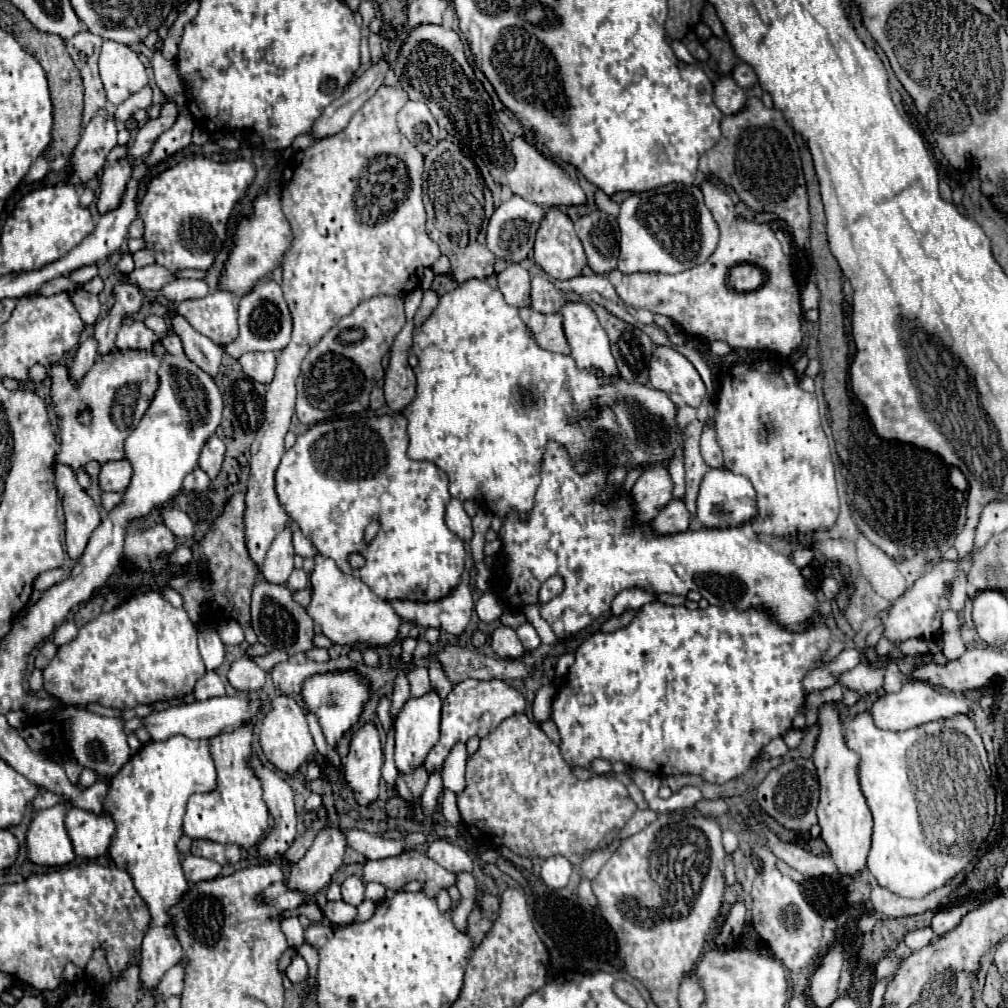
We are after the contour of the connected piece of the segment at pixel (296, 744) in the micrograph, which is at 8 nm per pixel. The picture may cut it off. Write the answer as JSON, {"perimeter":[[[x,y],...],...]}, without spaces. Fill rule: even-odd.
{"perimeter":[[[278,696],[272,700],[272,708],[266,712],[266,718],[260,726],[260,746],[264,756],[284,774],[292,776],[306,764],[314,754],[314,740],[308,730],[304,708],[298,706],[298,700],[292,696]]]}

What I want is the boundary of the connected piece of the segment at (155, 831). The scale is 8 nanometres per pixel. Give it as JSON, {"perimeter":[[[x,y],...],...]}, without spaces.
{"perimeter":[[[174,736],[164,742],[144,744],[110,782],[104,802],[116,822],[110,856],[116,866],[122,866],[134,878],[138,894],[142,894],[152,912],[152,924],[142,942],[140,980],[144,982],[144,992],[150,990],[150,978],[162,978],[162,974],[182,958],[182,948],[174,938],[172,928],[168,928],[168,908],[188,890],[178,840],[184,836],[182,820],[188,798],[192,794],[216,790],[216,778],[208,740]]]}

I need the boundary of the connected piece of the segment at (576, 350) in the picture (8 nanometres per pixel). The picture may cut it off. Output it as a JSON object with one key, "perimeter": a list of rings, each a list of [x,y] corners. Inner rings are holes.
{"perimeter":[[[566,302],[562,308],[562,316],[564,316],[564,332],[568,338],[568,344],[572,348],[572,358],[576,360],[578,368],[588,368],[592,370],[596,376],[600,378],[614,378],[620,376],[620,370],[616,366],[616,360],[610,352],[610,344],[608,344],[608,336],[602,330],[602,326],[598,324],[596,314],[592,312],[590,306],[586,306],[584,302]]]}

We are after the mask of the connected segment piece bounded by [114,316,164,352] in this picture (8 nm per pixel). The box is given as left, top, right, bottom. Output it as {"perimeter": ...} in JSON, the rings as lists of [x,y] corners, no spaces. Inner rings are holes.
{"perimeter":[[[138,316],[134,322],[124,324],[124,326],[120,328],[114,346],[116,346],[116,350],[118,350],[118,348],[120,348],[120,350],[132,348],[132,350],[146,350],[146,352],[152,352],[154,346],[160,344],[162,338],[164,338],[164,336],[156,334],[154,330],[150,330],[150,328],[142,322],[142,318]]]}

